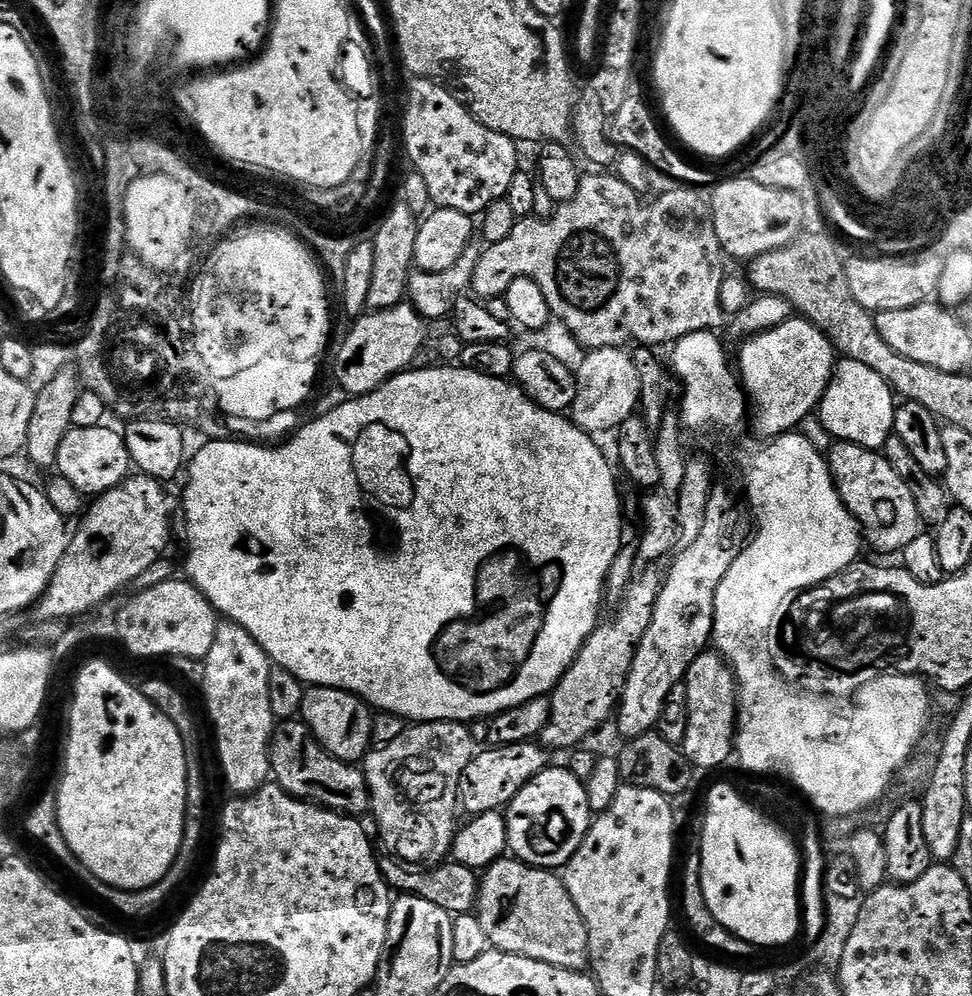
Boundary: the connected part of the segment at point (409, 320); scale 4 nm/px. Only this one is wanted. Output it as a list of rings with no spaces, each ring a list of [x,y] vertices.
[[[403,302],[390,309],[369,311],[359,317],[348,337],[336,352],[336,376],[349,397],[364,396],[380,388],[399,372],[407,372],[417,363],[416,355],[424,348],[426,320],[411,303]]]

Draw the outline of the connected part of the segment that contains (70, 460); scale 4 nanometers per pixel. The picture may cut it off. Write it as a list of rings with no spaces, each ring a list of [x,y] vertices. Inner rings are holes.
[[[72,427],[66,438],[62,438],[62,446],[58,446],[55,471],[88,498],[95,498],[101,492],[109,492],[111,488],[127,480],[134,468],[123,435],[108,427]]]

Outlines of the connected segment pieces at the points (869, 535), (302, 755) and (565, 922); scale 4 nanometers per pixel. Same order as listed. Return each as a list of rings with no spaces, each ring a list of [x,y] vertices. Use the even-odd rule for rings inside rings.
[[[836,442],[826,453],[826,459],[838,494],[860,525],[862,540],[867,547],[869,544],[876,552],[900,554],[914,538],[922,535],[922,521],[910,486],[898,478],[894,466],[890,466],[879,451]]]
[[[293,718],[281,720],[272,729],[272,741],[268,747],[270,766],[272,767],[271,779],[280,785],[283,792],[288,793],[296,800],[305,800],[307,804],[317,804],[319,808],[328,808],[332,812],[343,812],[345,816],[360,818],[369,811],[372,799],[368,793],[368,783],[364,777],[363,767],[356,764],[347,764],[334,754],[326,751],[314,738],[314,734],[304,725],[303,719]]]
[[[515,858],[495,860],[489,868],[483,869],[480,895],[476,898],[474,914],[478,922],[482,922],[482,930],[489,945],[497,952],[534,958],[538,962],[575,972],[584,972],[589,967],[586,922],[578,906],[574,906],[574,898],[570,898],[563,879],[555,871],[535,868],[533,864],[525,864],[523,860]]]

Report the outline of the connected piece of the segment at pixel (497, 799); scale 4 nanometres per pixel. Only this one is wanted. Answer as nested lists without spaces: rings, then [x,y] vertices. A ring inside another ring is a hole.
[[[539,742],[502,746],[501,748],[488,746],[477,751],[466,766],[466,770],[462,770],[459,807],[463,811],[465,808],[469,817],[507,809],[518,794],[518,790],[522,790],[522,786],[526,786],[526,782],[533,780],[543,768],[549,767],[548,756],[550,756],[549,749]]]

